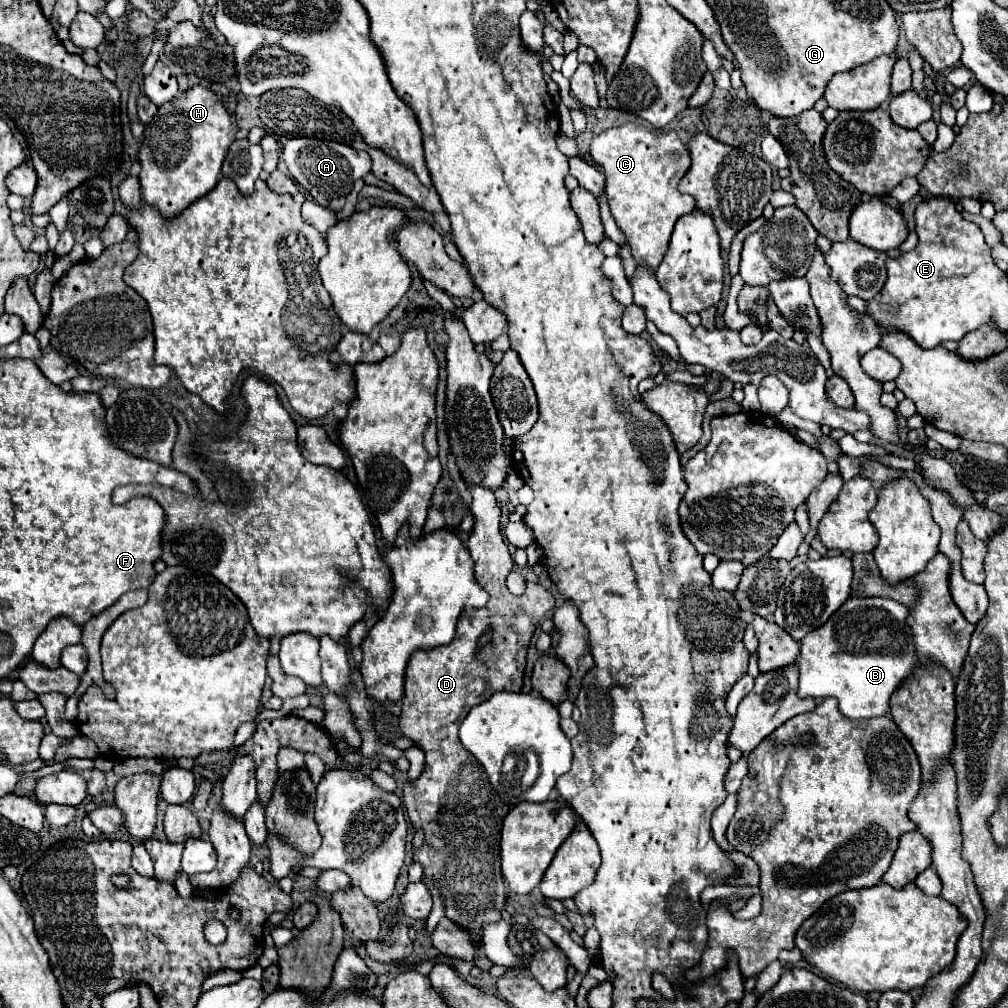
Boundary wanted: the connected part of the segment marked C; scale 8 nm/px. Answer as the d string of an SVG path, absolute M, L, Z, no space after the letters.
M627 122L595 136L591 142L591 156L603 166L611 214L619 230L627 236L631 254L637 262L655 270L667 250L677 218L697 208L693 198L683 198L683 194L677 192L679 180L691 166L687 146L673 130L655 134L645 126Z

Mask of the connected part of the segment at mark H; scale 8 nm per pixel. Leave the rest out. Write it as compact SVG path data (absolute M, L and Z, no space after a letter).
M193 86L187 94L159 108L155 120L145 128L145 144L139 152L143 202L165 218L175 218L187 210L219 182L221 164L233 140L235 130L229 112L205 86Z

